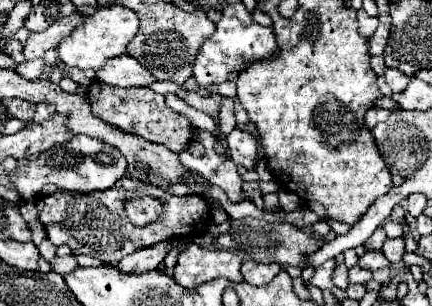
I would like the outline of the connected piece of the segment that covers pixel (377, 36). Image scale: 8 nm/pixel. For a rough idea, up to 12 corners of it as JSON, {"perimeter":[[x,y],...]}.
{"perimeter":[[380,16],[370,38],[370,56],[384,54],[390,18]]}

